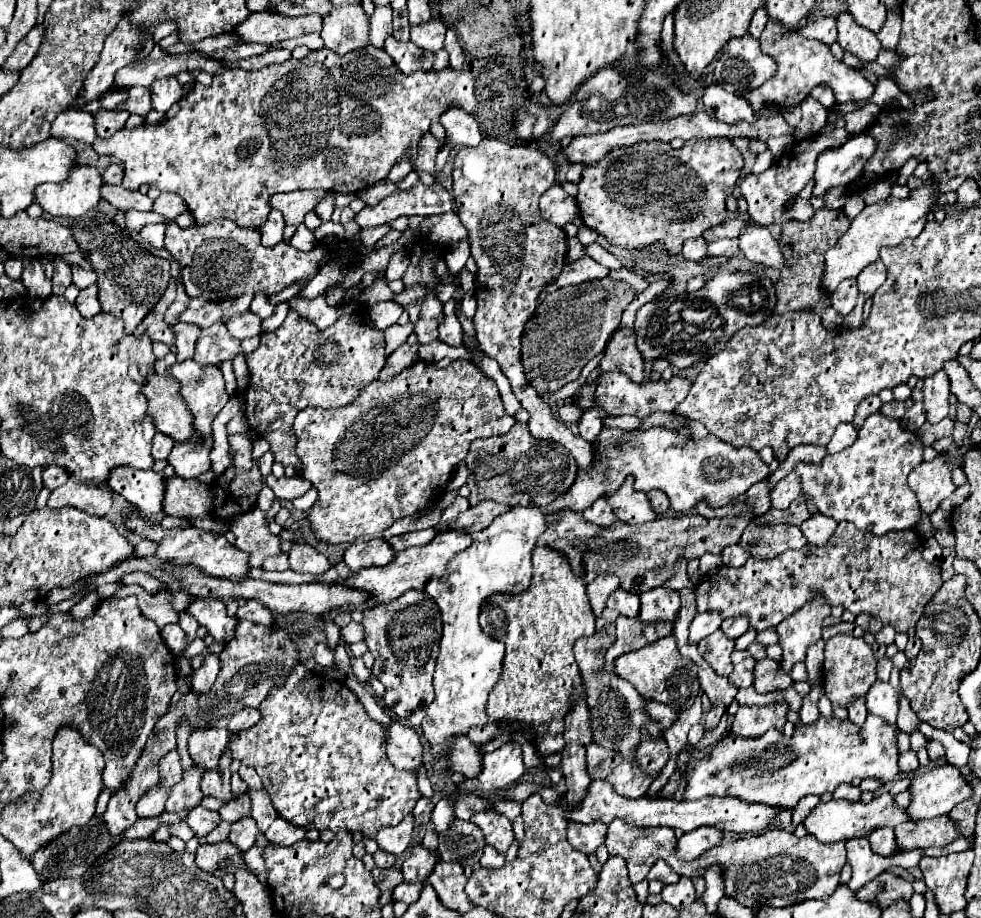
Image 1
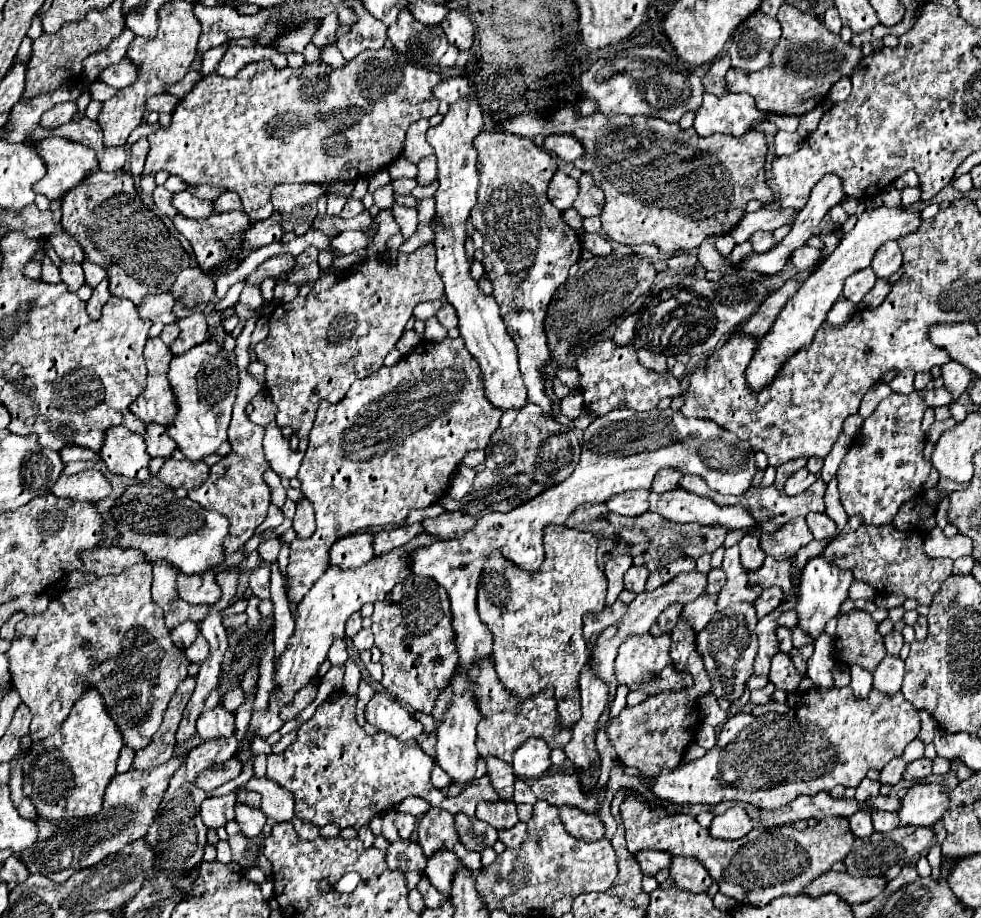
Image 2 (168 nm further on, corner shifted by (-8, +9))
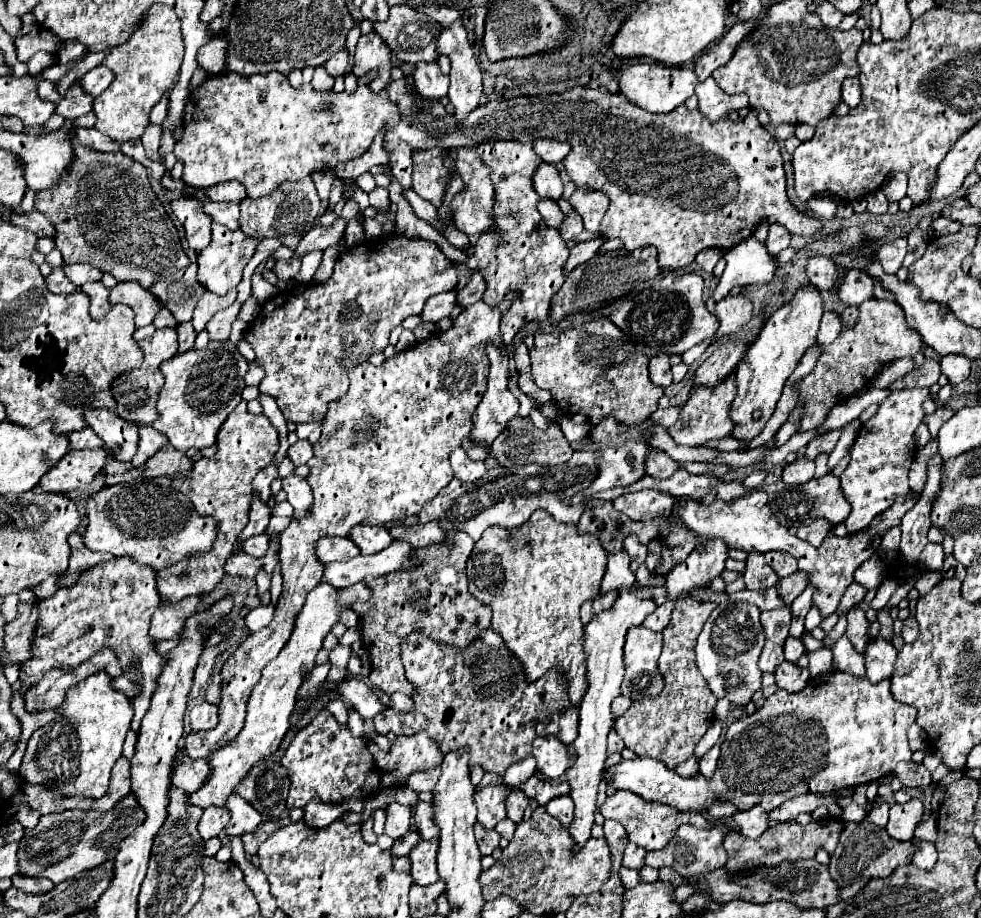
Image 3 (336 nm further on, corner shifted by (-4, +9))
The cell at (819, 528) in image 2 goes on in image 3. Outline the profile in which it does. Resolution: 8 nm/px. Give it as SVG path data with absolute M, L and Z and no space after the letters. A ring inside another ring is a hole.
M815 519L813 523L799 527L799 529L797 529L797 537L805 539L805 541L809 541L811 545L817 547L817 545L821 545L823 539L827 537L827 531L829 531L829 521L825 521L825 519Z

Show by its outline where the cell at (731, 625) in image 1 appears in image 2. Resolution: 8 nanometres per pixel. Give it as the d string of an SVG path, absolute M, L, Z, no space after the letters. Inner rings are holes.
M771 587L771 589L765 589L763 595L755 601L755 609L757 609L757 617L765 617L765 613L773 611L783 599L783 589L781 587Z

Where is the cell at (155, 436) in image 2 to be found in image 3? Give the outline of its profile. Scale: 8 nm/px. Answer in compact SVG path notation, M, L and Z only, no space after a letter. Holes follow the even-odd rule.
M141 425L141 439L139 439L139 449L137 455L133 457L133 465L145 465L149 461L149 457L153 457L153 453L157 453L159 449L163 449L167 445L167 437L163 433L159 433L157 429L153 429L151 425Z

